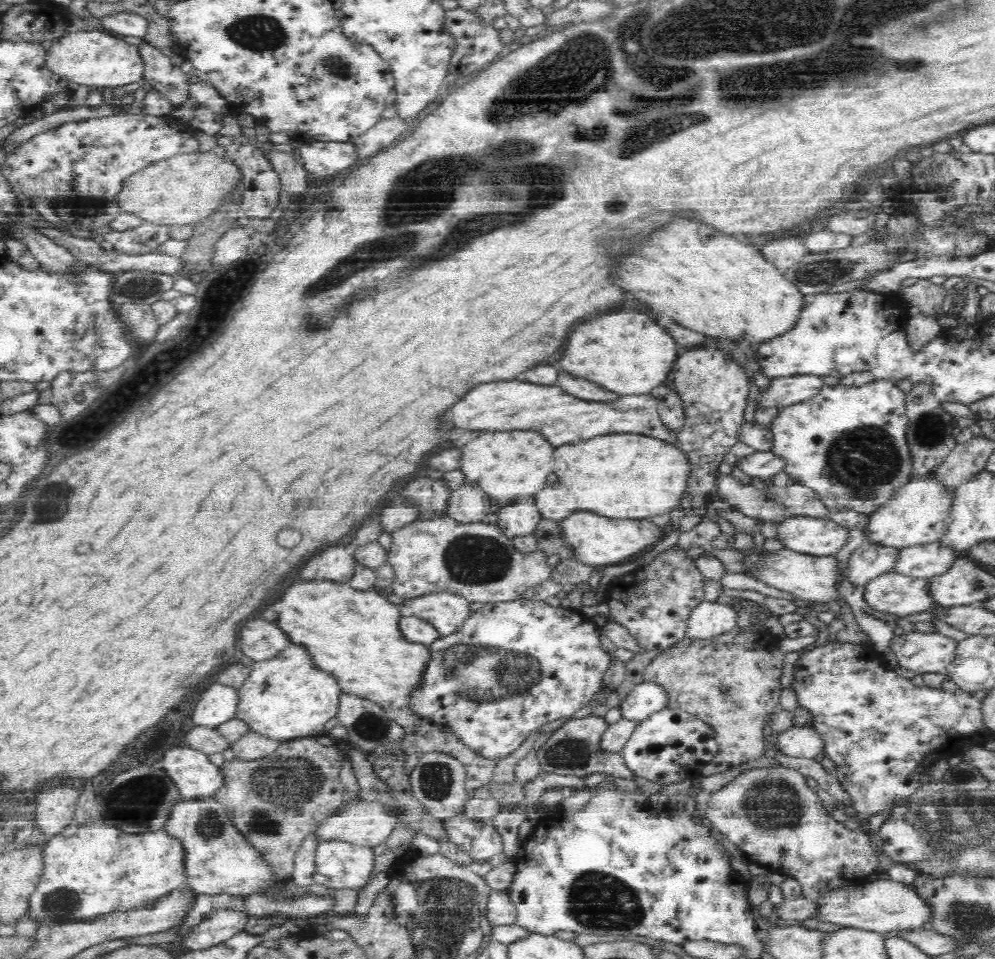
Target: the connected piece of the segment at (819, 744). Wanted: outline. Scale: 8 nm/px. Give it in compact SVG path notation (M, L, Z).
M812 724L810 726L794 726L781 732L772 745L782 748L785 754L797 758L815 759L824 754L826 742L824 735Z

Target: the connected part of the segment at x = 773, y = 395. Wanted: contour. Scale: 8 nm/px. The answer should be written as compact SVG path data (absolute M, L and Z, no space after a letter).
M798 373L787 377L776 377L772 380L771 389L757 400L766 406L788 407L815 397L816 394L820 394L824 386L822 377L815 374Z

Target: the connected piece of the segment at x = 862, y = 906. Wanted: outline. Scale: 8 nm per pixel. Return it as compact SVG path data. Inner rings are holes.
M890 877L860 887L829 890L818 903L822 908L820 914L814 916L816 920L879 933L916 930L935 917L934 903L921 895L913 883L895 881Z

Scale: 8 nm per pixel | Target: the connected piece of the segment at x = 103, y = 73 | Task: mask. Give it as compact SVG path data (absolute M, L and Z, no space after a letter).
M78 30L65 33L52 41L45 50L44 66L57 77L71 85L95 86L96 88L117 87L142 81L144 63L136 50L121 36L114 36L100 30Z

